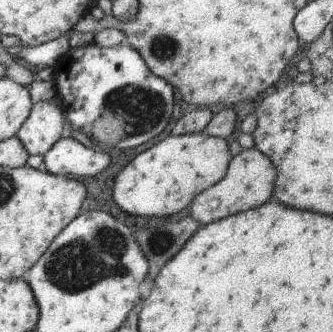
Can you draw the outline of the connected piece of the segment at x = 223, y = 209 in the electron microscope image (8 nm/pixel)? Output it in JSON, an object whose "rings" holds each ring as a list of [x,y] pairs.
{"rings":[[[242,149],[229,160],[226,174],[216,184],[196,195],[187,209],[190,210],[190,216],[200,224],[208,224],[238,212],[246,212],[268,202],[268,198],[272,196],[274,178],[276,169],[267,156],[258,149]]]}

